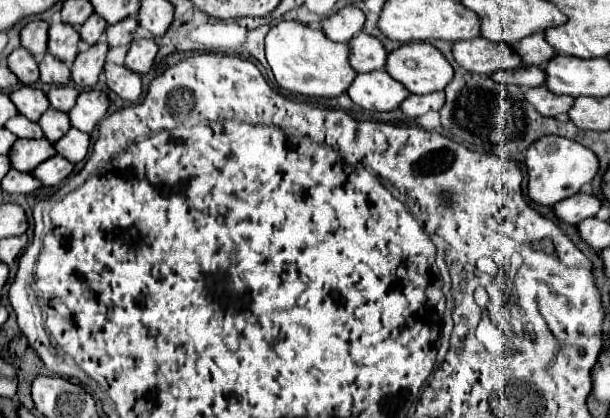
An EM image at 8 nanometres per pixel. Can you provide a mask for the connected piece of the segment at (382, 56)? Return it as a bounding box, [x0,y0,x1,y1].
[350,32,386,72]

